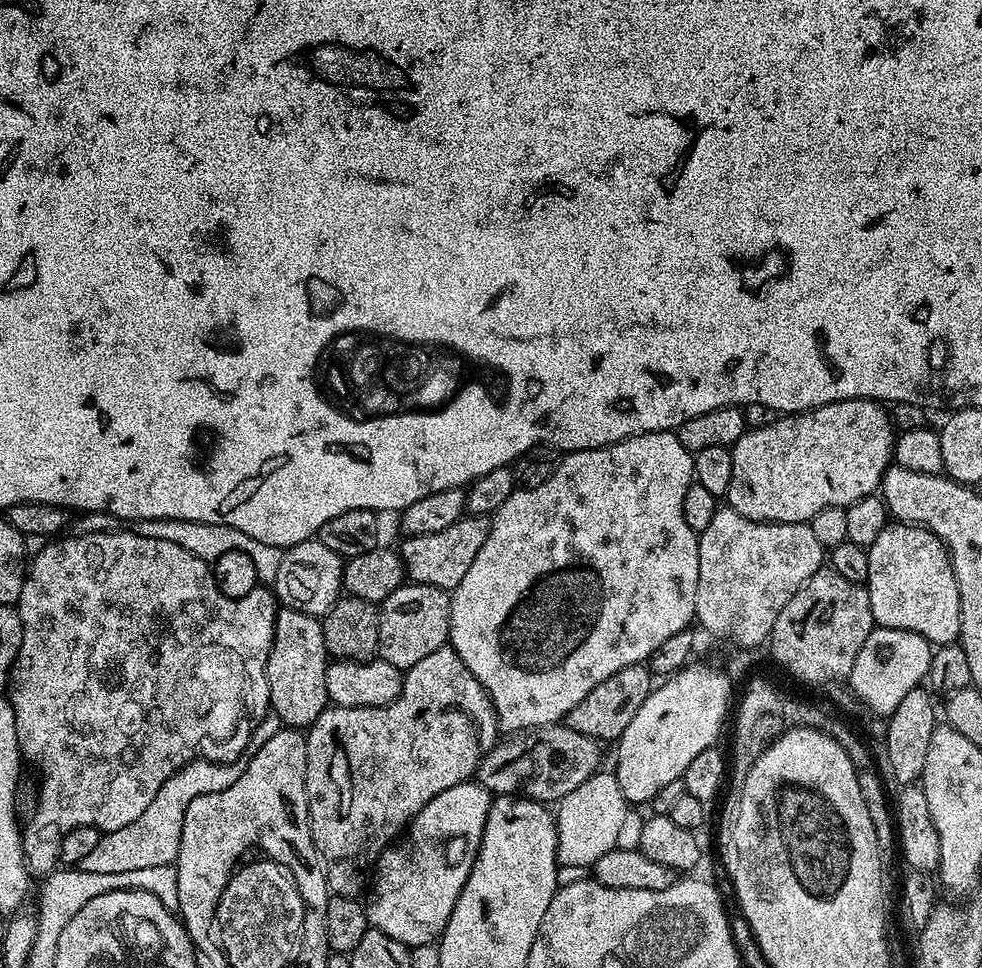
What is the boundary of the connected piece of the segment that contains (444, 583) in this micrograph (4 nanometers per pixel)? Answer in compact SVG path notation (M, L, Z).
M463 515L454 526L446 526L446 530L438 530L438 534L422 534L407 537L404 545L398 548L400 561L404 564L405 577L413 584L425 584L445 590L455 590L458 582L470 570L474 558L478 558L478 550L482 550L482 542L490 534L490 520L487 516Z

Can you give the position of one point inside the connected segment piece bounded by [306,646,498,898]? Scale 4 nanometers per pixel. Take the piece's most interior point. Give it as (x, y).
(369, 771)

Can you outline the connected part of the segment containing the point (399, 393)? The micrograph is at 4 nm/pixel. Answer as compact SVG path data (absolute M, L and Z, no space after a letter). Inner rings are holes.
M340 328L340 332L332 332L324 344L320 344L320 352L316 352L316 360L312 360L312 372L308 372L310 394L324 408L336 412L336 416L349 420L352 424L376 424L376 420L404 420L404 416L440 416L440 412L448 412L468 388L480 388L492 408L508 408L508 400L512 400L512 376L500 368L500 364L492 364L492 360L484 360L480 356L472 356L472 352L464 352L464 348L456 348L456 344L448 344L448 340L396 340L392 336L381 334L380 328Z

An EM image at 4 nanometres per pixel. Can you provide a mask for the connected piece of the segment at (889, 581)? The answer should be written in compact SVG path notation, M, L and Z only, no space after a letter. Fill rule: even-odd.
M889 522L866 551L870 558L866 587L870 594L872 618L879 627L922 634L922 638L926 638L933 646L959 641L960 595L958 582L952 573L952 557L947 546L929 528L921 528L918 524Z

